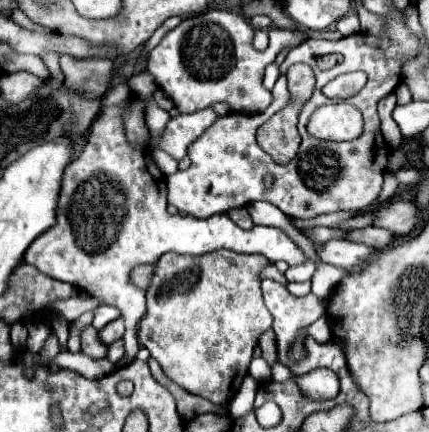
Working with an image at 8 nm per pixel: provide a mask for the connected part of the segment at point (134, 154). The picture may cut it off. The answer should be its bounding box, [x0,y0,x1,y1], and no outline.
[23,102,305,368]

